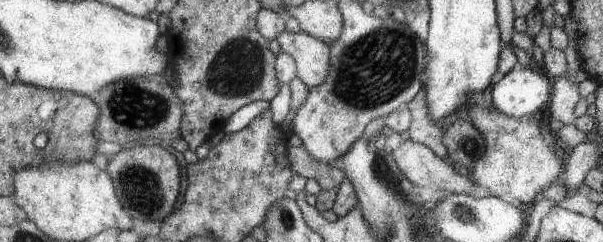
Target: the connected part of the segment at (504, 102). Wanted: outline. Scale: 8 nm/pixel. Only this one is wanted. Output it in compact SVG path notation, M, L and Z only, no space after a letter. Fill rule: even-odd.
M521 67L509 70L502 78L495 78L491 88L492 108L509 117L522 119L541 110L549 100L549 78L542 72Z

